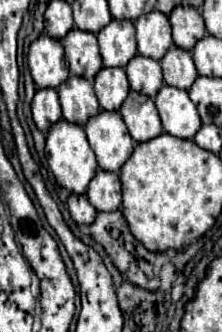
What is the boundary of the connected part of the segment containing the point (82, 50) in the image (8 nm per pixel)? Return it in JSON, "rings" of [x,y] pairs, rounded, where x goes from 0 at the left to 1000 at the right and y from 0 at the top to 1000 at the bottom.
{"rings":[[[338,81],[338,87],[320,87],[320,105],[302,105],[302,117],[275,117],[275,130],[293,142],[311,214],[329,226],[419,244],[437,214],[464,202],[428,99],[356,93]]]}

